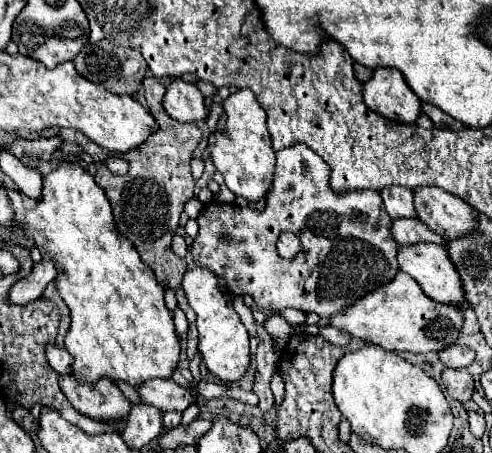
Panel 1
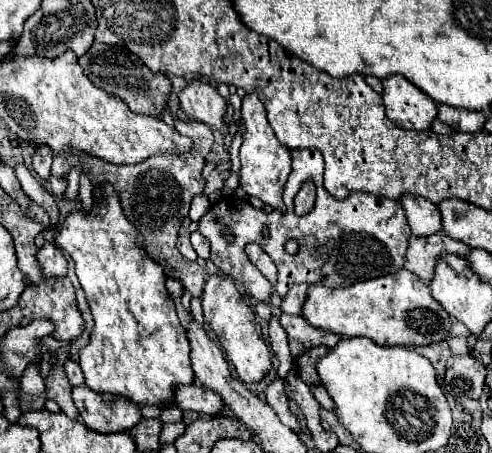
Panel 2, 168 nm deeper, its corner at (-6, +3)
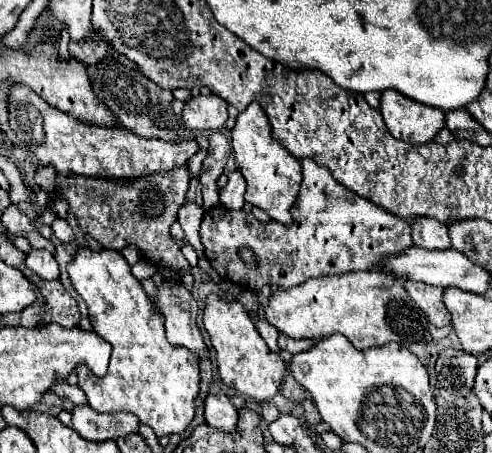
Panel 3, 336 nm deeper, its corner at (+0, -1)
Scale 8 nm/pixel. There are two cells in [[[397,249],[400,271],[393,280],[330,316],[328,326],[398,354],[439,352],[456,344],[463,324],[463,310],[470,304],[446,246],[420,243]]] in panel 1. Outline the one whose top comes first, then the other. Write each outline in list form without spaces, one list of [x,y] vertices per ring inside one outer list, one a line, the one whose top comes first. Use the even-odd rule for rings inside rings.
[[[420,243],[412,247],[398,247],[396,253],[400,271],[403,271],[418,282],[421,291],[430,300],[440,304],[448,304],[449,307],[460,308],[463,311],[469,307],[468,297],[465,296],[464,285],[459,276],[459,271],[451,260],[446,246],[432,243]]]
[[[398,271],[389,283],[365,293],[365,296],[354,300],[341,312],[330,316],[328,326],[361,339],[366,344],[377,345],[386,352],[425,354],[431,351],[439,352],[456,344],[463,316],[460,308],[430,300],[412,276]]]

